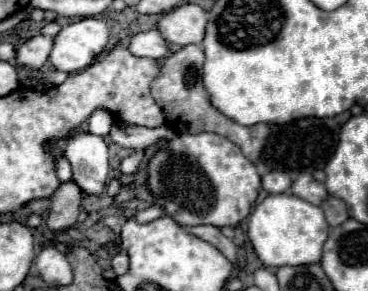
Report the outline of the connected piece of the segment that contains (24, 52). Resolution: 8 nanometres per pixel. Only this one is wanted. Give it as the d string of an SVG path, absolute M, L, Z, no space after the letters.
M37 34L17 50L17 60L27 70L39 70L49 58L51 48L53 48L53 38L45 34Z

